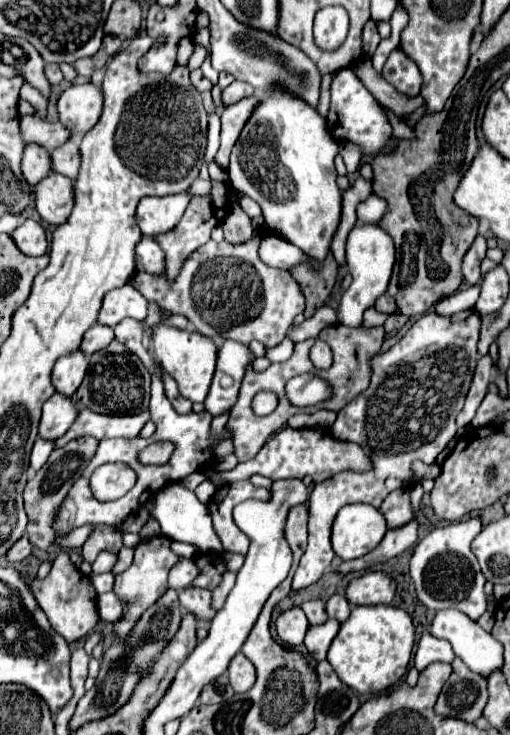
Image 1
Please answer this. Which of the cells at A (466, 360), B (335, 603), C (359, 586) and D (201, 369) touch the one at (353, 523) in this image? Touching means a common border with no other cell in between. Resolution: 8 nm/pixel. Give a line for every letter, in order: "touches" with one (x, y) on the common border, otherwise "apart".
A: touches (335, 517)
B: apart
C: apart
D: apart

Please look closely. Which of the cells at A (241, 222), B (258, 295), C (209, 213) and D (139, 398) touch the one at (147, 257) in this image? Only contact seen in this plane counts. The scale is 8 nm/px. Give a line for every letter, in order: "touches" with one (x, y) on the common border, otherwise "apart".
A: apart
B: touches (151, 273)
C: touches (163, 252)
D: apart

